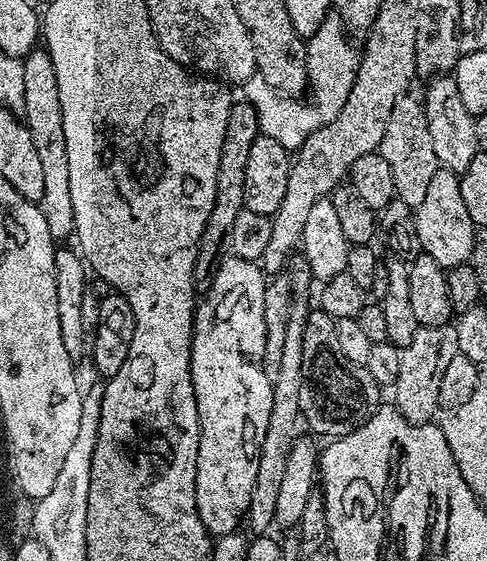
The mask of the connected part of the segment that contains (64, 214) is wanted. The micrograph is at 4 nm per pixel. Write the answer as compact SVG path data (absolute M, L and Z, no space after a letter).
M35 49L23 59L23 97L22 126L28 131L30 141L34 144L34 153L42 160L42 197L38 206L42 217L46 217L46 229L54 241L64 239L75 232L74 205L70 202L70 160L66 158L66 133L62 133L62 103L58 101L58 79L54 77L54 61L50 61L47 50Z

